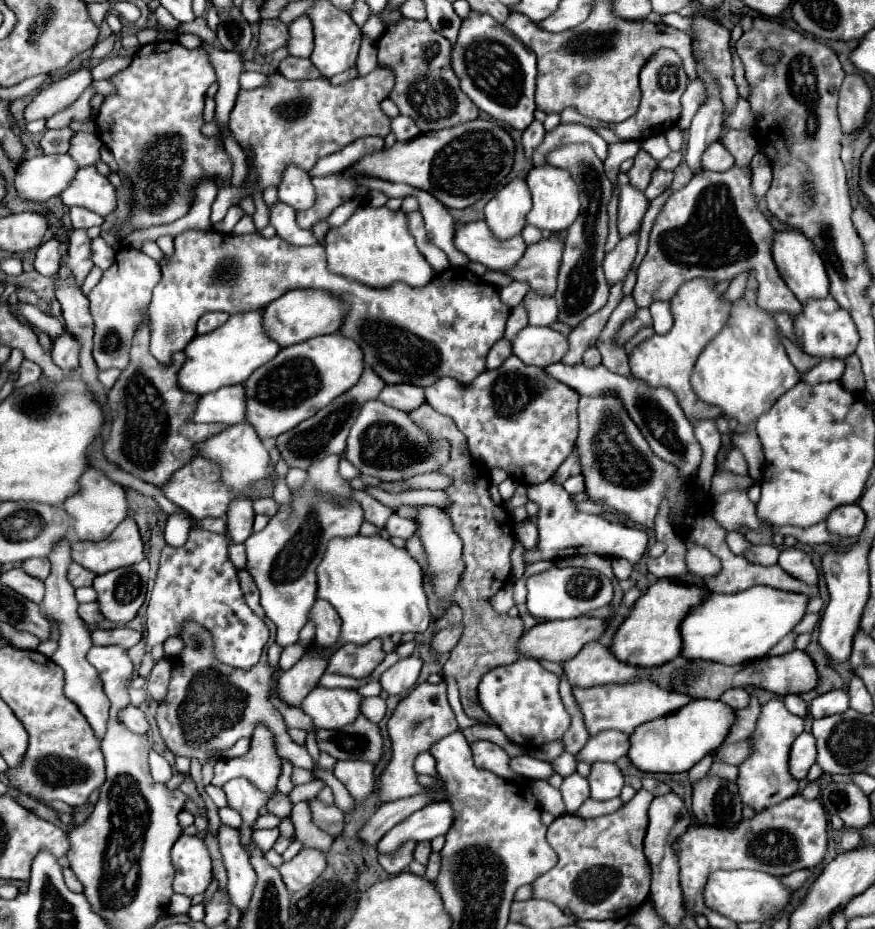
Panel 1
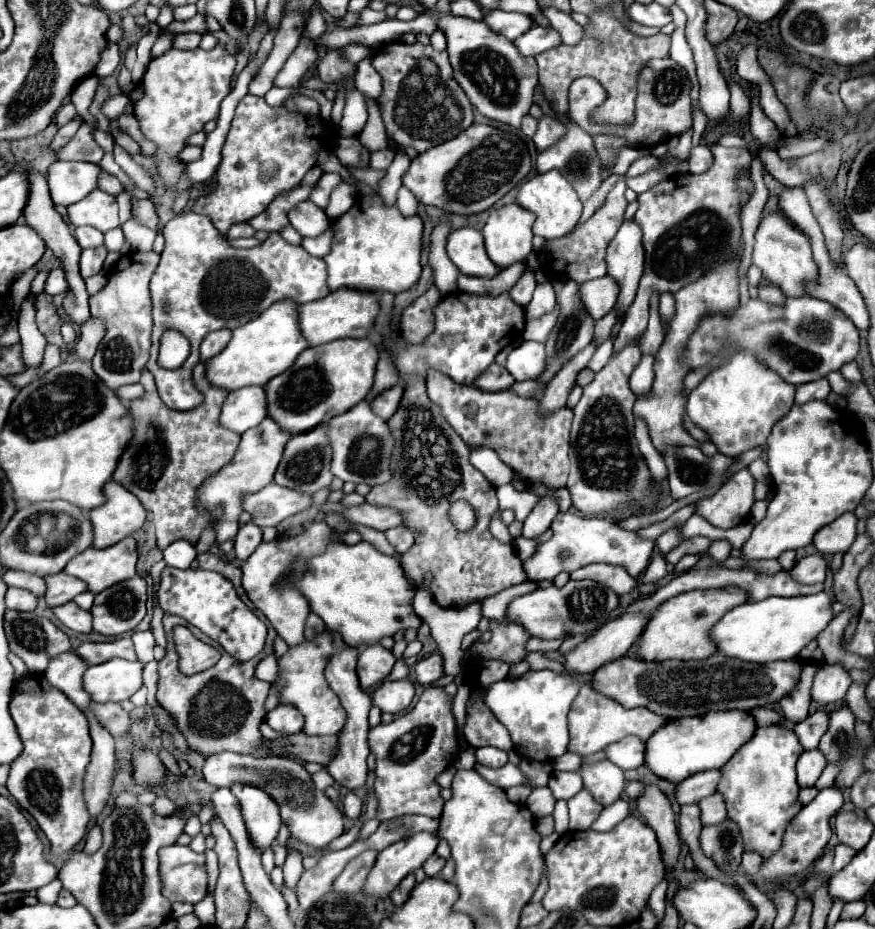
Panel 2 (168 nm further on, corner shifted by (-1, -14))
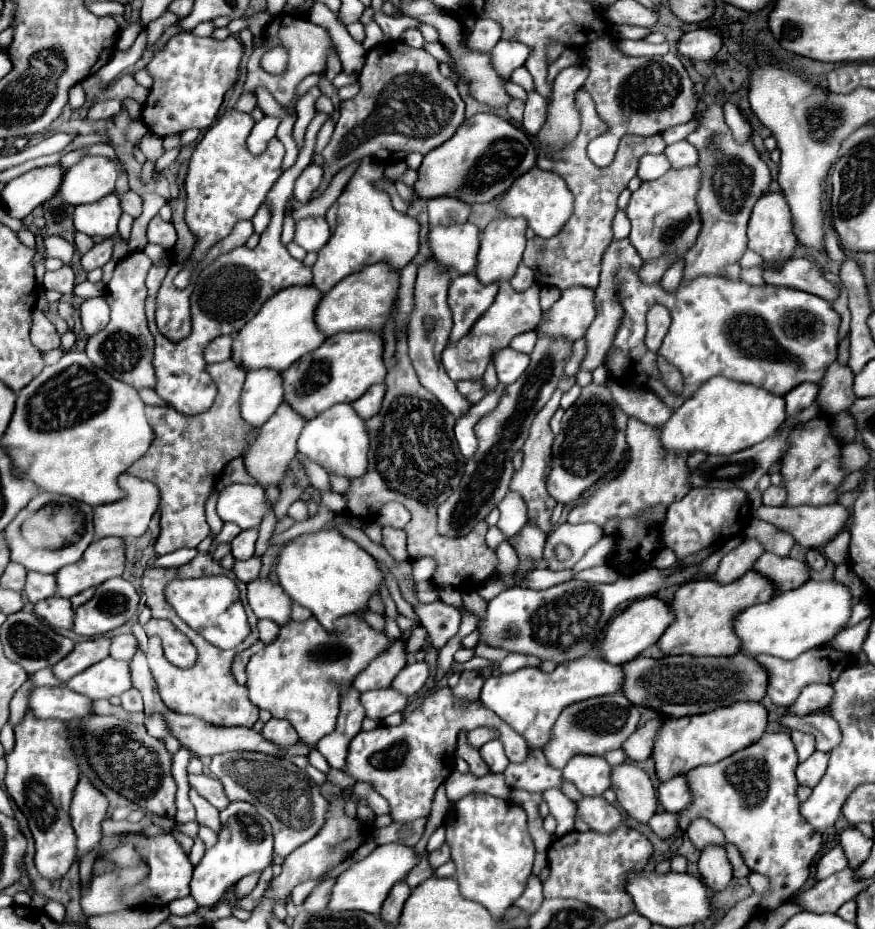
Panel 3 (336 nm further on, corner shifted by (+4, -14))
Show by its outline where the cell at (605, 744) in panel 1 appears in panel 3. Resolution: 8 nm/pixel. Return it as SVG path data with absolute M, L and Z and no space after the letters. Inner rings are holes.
M657 718L657 720L649 720L645 722L641 728L637 728L629 738L627 742L623 744L623 750L625 754L639 762L639 760L647 760L653 752L653 744L655 744L655 738L657 738L657 730L661 730L663 726L663 718Z

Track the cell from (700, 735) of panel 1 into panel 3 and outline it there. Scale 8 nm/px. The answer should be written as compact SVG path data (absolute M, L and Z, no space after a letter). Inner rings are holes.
M735 702L725 710L713 710L709 714L695 714L689 718L667 718L653 748L653 760L657 778L667 782L685 774L701 764L715 764L737 750L757 742L767 728L767 710L761 702Z

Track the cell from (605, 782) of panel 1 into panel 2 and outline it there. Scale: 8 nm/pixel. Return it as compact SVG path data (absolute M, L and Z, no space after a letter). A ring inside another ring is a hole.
M602 760L592 766L582 764L580 774L584 780L584 788L590 790L594 800L602 806L614 804L624 792L624 772L618 770L618 766L614 766L610 760Z

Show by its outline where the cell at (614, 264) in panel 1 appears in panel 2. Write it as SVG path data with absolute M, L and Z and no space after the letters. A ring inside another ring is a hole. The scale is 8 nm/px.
M610 276L588 280L580 286L580 298L592 318L602 318L614 308L614 298L618 298L618 286Z

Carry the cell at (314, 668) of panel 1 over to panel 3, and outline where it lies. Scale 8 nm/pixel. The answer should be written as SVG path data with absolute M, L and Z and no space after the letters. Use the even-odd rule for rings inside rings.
M271 718L271 720L263 726L261 734L263 734L267 740L271 740L275 746L283 748L283 750L299 742L297 732L293 730L293 726L291 726L289 722L285 722L285 720L277 720L277 718Z

